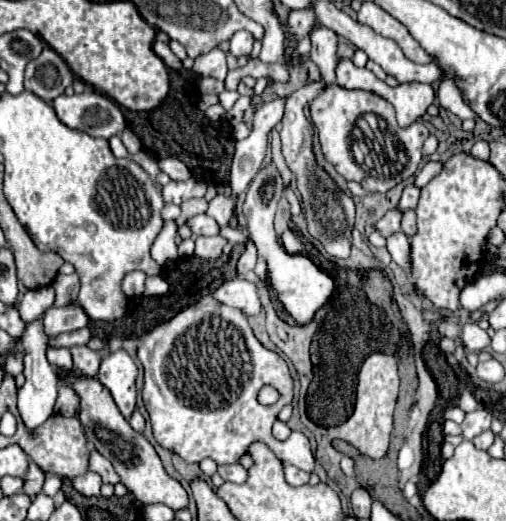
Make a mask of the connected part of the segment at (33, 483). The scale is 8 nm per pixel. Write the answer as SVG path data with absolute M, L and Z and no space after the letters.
M29 461L29 471L23 475L23 483L25 483L25 495L29 495L31 499L41 493L41 487L43 487L43 481L45 481L45 473L37 467L37 463Z

